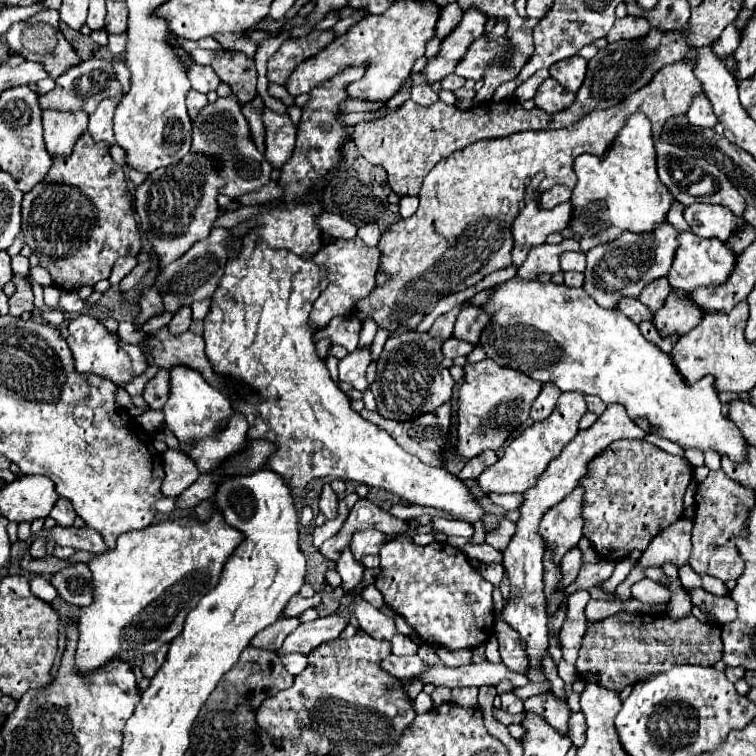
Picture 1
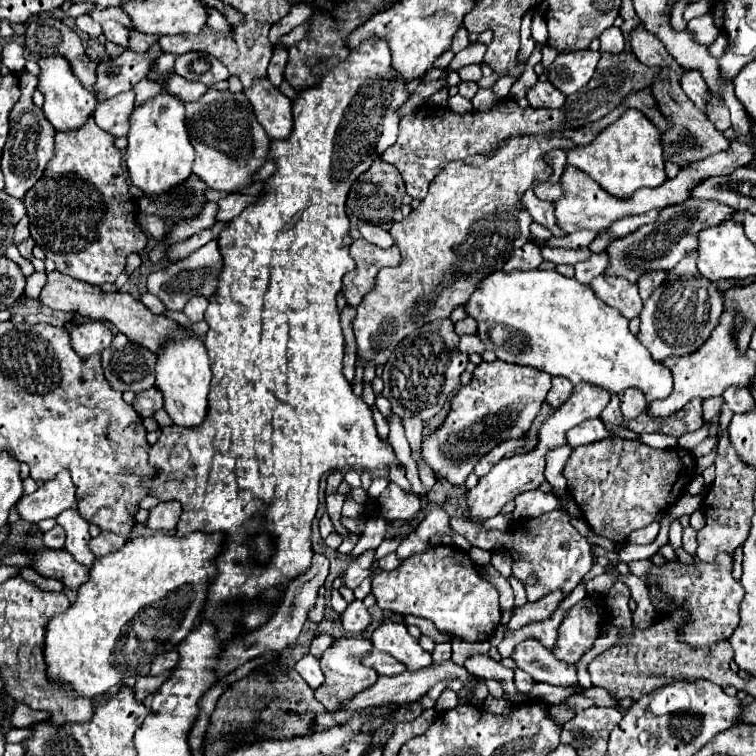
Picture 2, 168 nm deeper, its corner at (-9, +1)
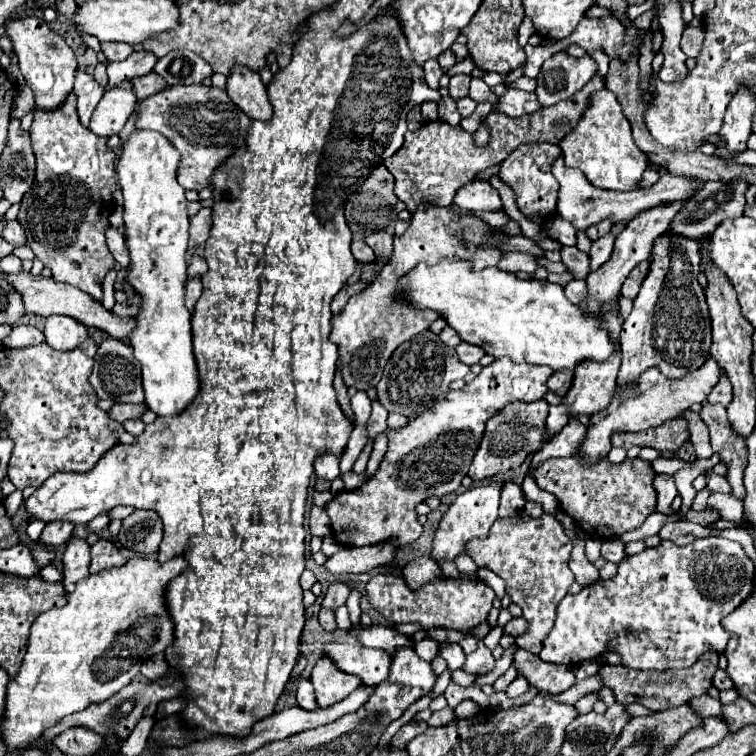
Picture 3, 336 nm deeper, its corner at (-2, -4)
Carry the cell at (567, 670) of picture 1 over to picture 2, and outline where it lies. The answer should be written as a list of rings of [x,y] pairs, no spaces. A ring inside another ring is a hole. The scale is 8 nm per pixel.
[[[523,640],[517,644],[513,656],[517,668],[531,674],[537,682],[547,682],[553,686],[573,686],[577,684],[577,670],[573,664],[557,660],[551,650],[547,650],[539,640]]]

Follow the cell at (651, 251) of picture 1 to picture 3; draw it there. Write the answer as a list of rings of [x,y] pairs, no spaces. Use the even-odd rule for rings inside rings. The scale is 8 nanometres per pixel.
[[[708,181],[694,197],[690,197],[684,207],[676,213],[676,217],[670,221],[666,235],[678,235],[686,237],[692,241],[700,241],[706,233],[714,231],[716,225],[720,225],[724,219],[734,219],[740,217],[744,211],[744,191],[748,189],[746,181],[730,181],[730,183],[720,183],[720,181]]]

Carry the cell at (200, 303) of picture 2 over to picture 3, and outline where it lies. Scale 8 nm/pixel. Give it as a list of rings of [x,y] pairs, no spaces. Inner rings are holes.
[[[192,279],[192,281],[186,285],[186,309],[188,309],[190,313],[194,311],[194,305],[196,305],[200,293],[202,293],[202,283],[200,283],[200,279]]]

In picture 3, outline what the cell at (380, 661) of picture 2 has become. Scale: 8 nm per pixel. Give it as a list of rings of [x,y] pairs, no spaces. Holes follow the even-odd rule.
[[[330,643],[324,651],[344,673],[360,677],[366,685],[382,683],[390,673],[390,655],[358,643]]]

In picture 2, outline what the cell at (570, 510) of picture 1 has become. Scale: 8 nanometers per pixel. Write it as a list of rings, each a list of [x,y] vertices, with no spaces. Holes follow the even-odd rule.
[[[553,510],[531,520],[513,520],[505,530],[485,528],[469,522],[467,518],[451,518],[451,528],[471,546],[489,552],[509,552],[513,558],[513,576],[525,584],[529,602],[537,602],[555,590],[569,596],[593,566],[589,542],[575,530],[575,526],[571,526],[569,516],[563,510]]]

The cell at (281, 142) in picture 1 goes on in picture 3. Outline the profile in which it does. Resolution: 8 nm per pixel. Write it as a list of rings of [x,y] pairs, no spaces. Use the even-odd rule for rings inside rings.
[[[234,69],[228,77],[226,93],[230,99],[254,121],[270,121],[272,105],[268,101],[268,91],[258,73],[250,73],[250,69]]]

